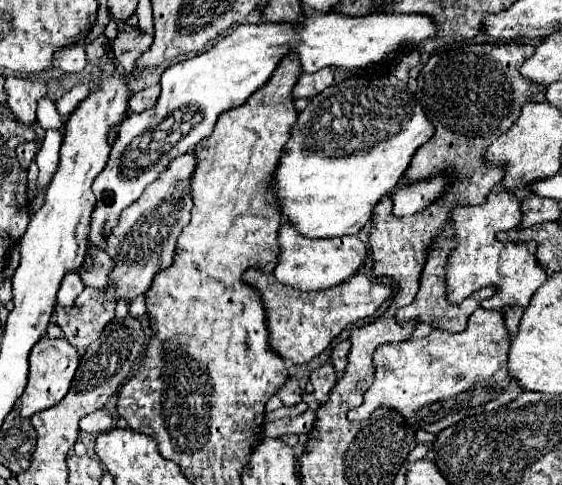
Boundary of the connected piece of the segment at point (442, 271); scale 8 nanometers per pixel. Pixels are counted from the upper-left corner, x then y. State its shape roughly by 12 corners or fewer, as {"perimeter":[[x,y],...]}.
{"perimeter":[[456,245],[430,247],[414,303],[420,321],[464,331],[468,317],[496,293],[484,287],[462,303],[446,297],[446,261]]}

